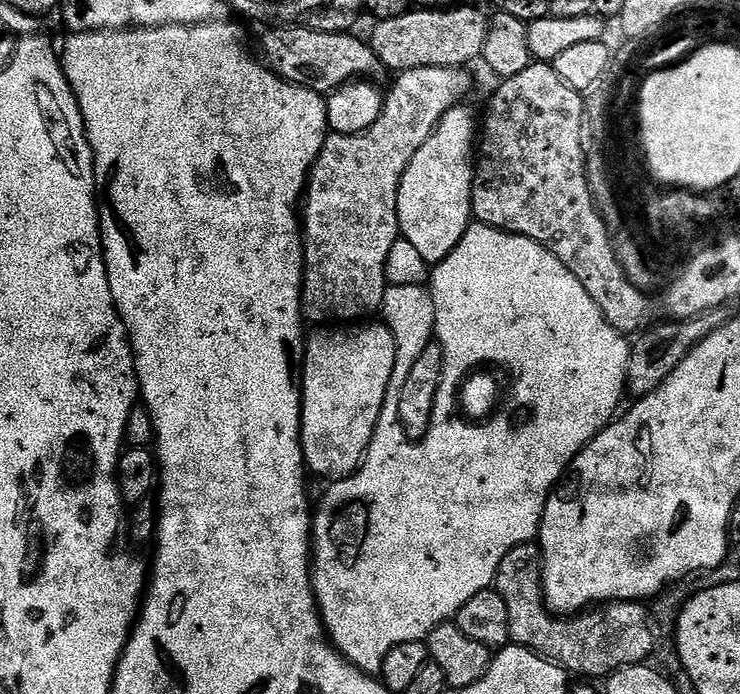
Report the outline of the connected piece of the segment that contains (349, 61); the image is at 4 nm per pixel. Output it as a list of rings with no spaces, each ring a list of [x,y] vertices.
[[[273,27],[264,36],[264,56],[267,67],[283,80],[291,80],[293,84],[303,85],[305,88],[313,88],[321,94],[331,94],[343,84],[355,81],[357,78],[372,78],[376,71],[381,71],[382,65],[374,54],[371,43],[362,41],[356,34],[347,32],[319,32],[309,28],[281,28]]]

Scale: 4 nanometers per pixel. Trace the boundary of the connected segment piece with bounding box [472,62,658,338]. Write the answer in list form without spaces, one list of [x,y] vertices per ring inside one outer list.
[[[534,62],[522,70],[522,74],[514,74],[514,78],[499,86],[501,88],[488,100],[488,113],[482,116],[482,131],[478,136],[476,177],[472,187],[473,217],[488,227],[525,236],[550,250],[550,254],[586,286],[586,294],[594,298],[598,310],[602,310],[606,322],[610,322],[616,332],[632,338],[653,327],[658,317],[652,296],[632,285],[624,273],[587,184],[581,143],[583,95],[562,82],[548,62]]]

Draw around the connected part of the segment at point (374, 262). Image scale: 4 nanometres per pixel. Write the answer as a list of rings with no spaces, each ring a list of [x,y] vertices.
[[[426,66],[425,68],[415,68],[414,70],[401,72],[395,77],[395,80],[396,85],[393,86],[392,93],[390,91],[387,93],[384,109],[378,118],[378,122],[374,122],[374,126],[370,126],[370,130],[366,130],[362,134],[329,135],[328,141],[322,146],[322,154],[318,154],[316,165],[308,173],[308,186],[302,201],[302,235],[304,237],[304,295],[302,297],[302,307],[305,321],[312,323],[313,320],[313,325],[316,326],[323,325],[325,322],[360,322],[365,318],[375,317],[381,311],[384,292],[387,291],[389,285],[386,278],[386,258],[390,258],[390,250],[394,250],[394,242],[401,239],[400,223],[398,222],[398,186],[402,182],[402,174],[406,174],[406,166],[410,166],[410,158],[414,158],[414,154],[418,154],[418,150],[422,150],[426,138],[430,138],[430,134],[434,134],[441,118],[450,109],[457,107],[463,101],[460,99],[472,88],[472,76],[464,68]]]

